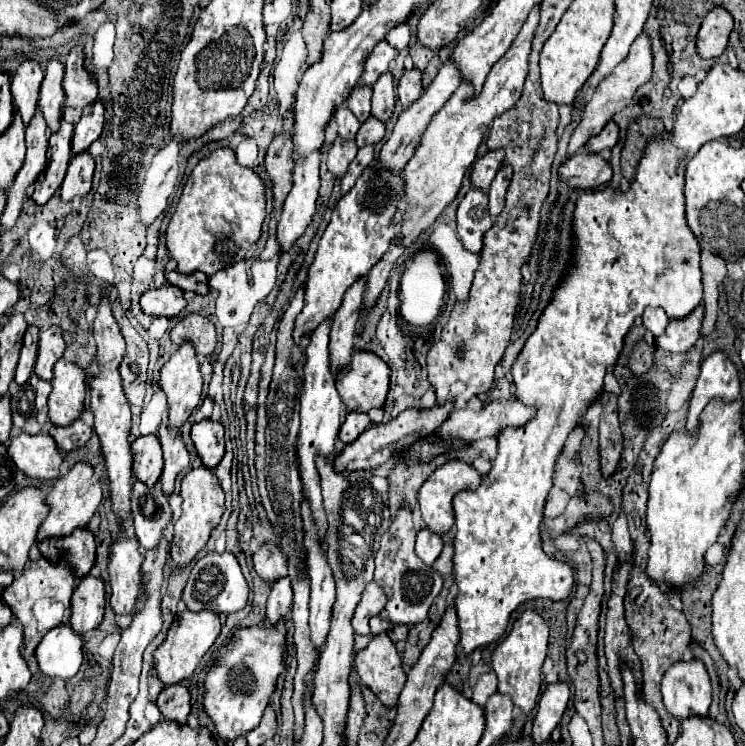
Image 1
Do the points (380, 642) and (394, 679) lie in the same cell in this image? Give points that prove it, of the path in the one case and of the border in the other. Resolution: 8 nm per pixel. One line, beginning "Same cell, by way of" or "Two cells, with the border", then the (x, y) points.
Same cell, by way of (392, 681)

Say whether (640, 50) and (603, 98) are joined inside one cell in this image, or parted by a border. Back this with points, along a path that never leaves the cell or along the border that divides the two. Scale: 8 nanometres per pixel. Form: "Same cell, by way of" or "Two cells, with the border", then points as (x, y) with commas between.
Same cell, by way of (623, 77)

